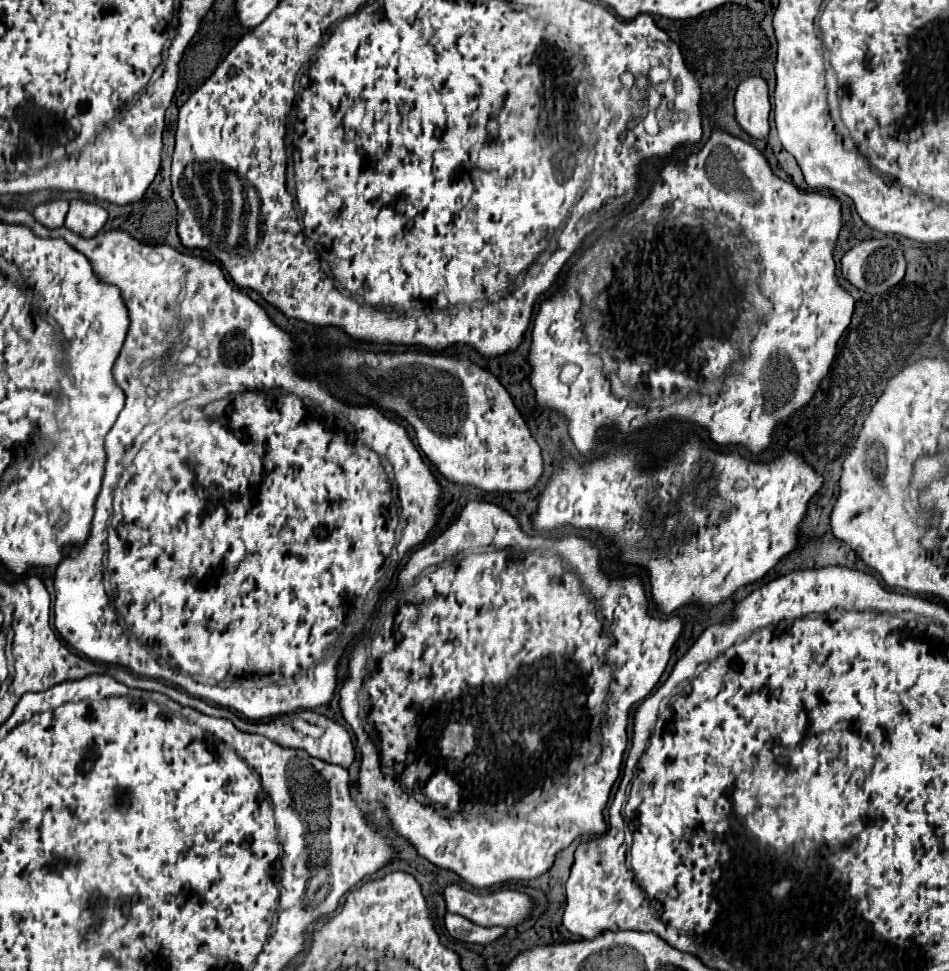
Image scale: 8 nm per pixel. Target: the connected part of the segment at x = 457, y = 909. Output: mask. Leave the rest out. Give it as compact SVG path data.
M448 885L444 891L444 899L446 899L450 913L458 913L458 915L462 915L478 925L484 925L484 927L494 927L494 925L516 927L528 919L530 911L534 907L534 899L530 895L526 895L522 891L512 891L512 889L502 889L496 893L478 895L478 893L464 891L460 885Z

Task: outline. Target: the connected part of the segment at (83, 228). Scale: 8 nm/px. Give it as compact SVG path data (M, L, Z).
M74 199L74 201L70 201L70 211L66 215L64 225L70 231L76 231L80 237L88 239L88 237L96 235L104 227L106 219L108 219L108 213L100 205Z

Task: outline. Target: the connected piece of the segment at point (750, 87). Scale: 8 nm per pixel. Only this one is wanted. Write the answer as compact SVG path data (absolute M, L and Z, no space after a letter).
M748 77L736 91L736 121L754 139L768 139L770 133L770 95L762 77Z

